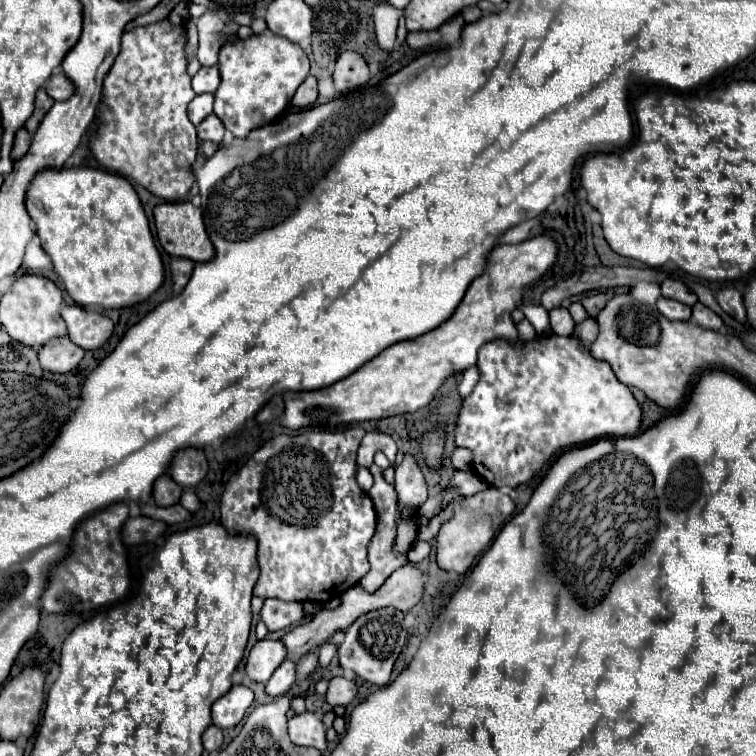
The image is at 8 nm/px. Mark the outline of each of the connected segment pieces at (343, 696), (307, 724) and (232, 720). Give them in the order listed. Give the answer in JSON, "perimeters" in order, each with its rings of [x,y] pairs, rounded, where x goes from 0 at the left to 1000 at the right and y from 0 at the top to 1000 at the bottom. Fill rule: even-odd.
{"perimeters":[[[[444,894],[437,899],[437,907],[434,907],[434,915],[431,915],[431,929],[437,934],[460,934],[468,923],[471,923],[471,915],[474,915],[474,907],[468,899],[460,899],[455,894]]],[[[415,942],[389,944],[381,952],[381,971],[389,984],[413,987],[421,989],[423,995],[431,992],[431,963]]],[[[320,905],[307,907],[302,918],[296,918],[280,931],[280,958],[288,963],[312,960],[323,950],[333,926],[336,926],[336,918],[331,910]]]]}

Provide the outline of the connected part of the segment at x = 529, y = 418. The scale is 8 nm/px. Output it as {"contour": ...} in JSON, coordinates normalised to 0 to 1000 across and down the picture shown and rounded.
{"contour":[[[709,444],[706,450],[685,450],[683,458],[675,458],[669,450],[653,450],[648,455],[640,455],[640,460],[635,460],[632,466],[632,487],[635,487],[635,503],[630,508],[630,513],[624,516],[624,521],[614,529],[606,558],[603,558],[603,577],[601,577],[601,587],[603,590],[614,590],[622,593],[627,598],[627,608],[624,608],[624,619],[630,622],[632,630],[638,630],[648,643],[685,643],[698,638],[701,632],[706,632],[714,619],[738,598],[749,598],[759,590],[783,585],[788,579],[796,577],[841,577],[847,571],[849,563],[849,537],[841,532],[839,521],[833,519],[831,511],[825,511],[810,492],[810,487],[802,479],[786,476],[780,471],[780,466],[775,460],[767,458],[767,452],[762,447],[743,447],[743,444]]]}

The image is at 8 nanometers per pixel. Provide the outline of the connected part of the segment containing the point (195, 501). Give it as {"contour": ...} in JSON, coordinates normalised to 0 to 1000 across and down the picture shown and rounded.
{"contour":[[[246,648],[246,651],[241,653],[238,667],[241,667],[246,675],[251,675],[251,677],[259,677],[259,675],[267,669],[267,664],[265,664],[262,653],[259,653],[259,651],[254,651],[254,648]]]}

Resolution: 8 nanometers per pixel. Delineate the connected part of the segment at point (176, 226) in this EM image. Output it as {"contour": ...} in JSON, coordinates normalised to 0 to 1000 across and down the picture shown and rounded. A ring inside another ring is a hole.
{"contour":[[[217,267],[204,275],[204,291],[206,291],[206,307],[214,328],[228,339],[251,341],[257,347],[272,347],[283,339],[280,320],[272,310],[270,294],[267,294],[267,278],[259,275],[254,267]]]}

